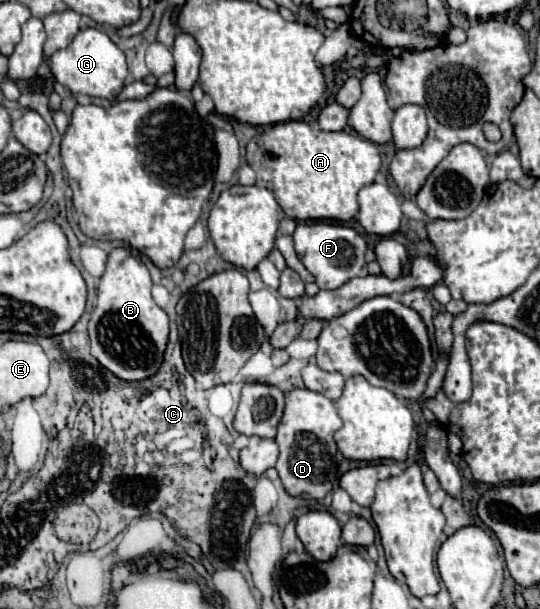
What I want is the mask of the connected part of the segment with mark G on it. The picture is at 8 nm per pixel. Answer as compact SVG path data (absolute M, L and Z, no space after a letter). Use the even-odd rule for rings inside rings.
M97 28L79 30L79 34L73 38L73 42L67 48L57 50L49 58L49 66L51 66L55 80L61 86L69 88L73 94L99 96L107 100L115 98L121 92L125 76L127 76L125 54L111 42L111 38L105 32Z

